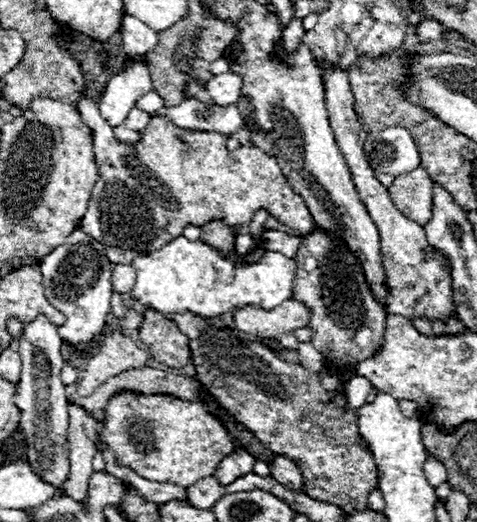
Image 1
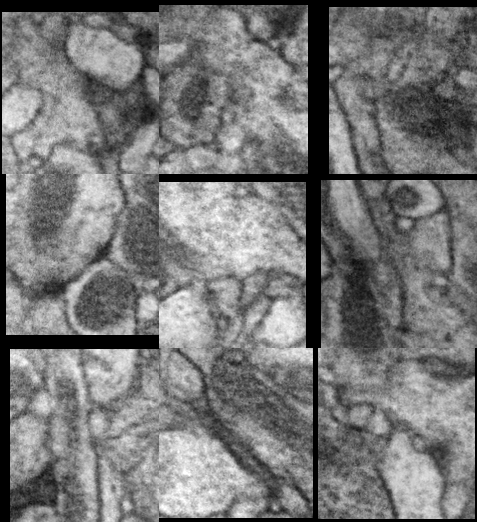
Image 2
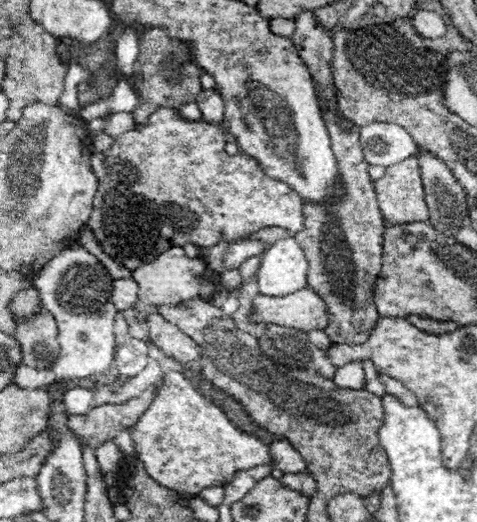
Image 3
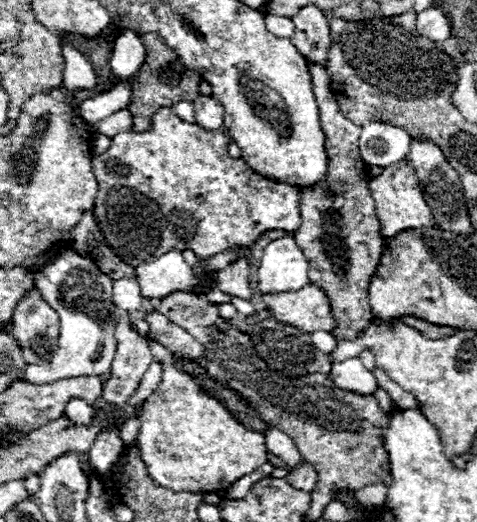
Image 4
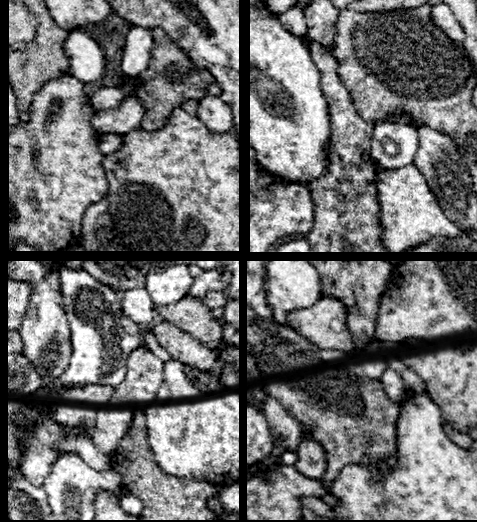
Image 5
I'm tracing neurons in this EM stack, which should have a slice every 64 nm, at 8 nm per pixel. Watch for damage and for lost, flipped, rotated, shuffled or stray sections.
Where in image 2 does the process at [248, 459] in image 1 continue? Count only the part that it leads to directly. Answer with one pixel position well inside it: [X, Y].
[244, 510]

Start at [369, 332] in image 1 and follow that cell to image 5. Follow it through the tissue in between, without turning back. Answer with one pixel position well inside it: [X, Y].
[347, 237]

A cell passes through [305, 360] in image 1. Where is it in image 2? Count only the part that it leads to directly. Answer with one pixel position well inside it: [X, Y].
[331, 396]

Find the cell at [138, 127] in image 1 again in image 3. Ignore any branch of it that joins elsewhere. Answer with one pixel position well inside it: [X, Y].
[122, 122]

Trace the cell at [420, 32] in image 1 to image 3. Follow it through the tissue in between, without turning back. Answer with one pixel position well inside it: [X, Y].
[430, 25]

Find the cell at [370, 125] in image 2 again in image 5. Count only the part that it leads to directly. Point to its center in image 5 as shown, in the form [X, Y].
[321, 17]

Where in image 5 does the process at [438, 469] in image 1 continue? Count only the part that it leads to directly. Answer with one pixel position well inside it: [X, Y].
[461, 356]

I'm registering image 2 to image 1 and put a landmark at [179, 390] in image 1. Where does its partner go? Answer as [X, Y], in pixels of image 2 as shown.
[192, 425]

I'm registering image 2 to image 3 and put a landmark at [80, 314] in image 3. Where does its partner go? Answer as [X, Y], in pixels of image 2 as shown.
[102, 329]

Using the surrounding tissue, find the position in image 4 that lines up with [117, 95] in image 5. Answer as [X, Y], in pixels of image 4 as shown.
[107, 100]

